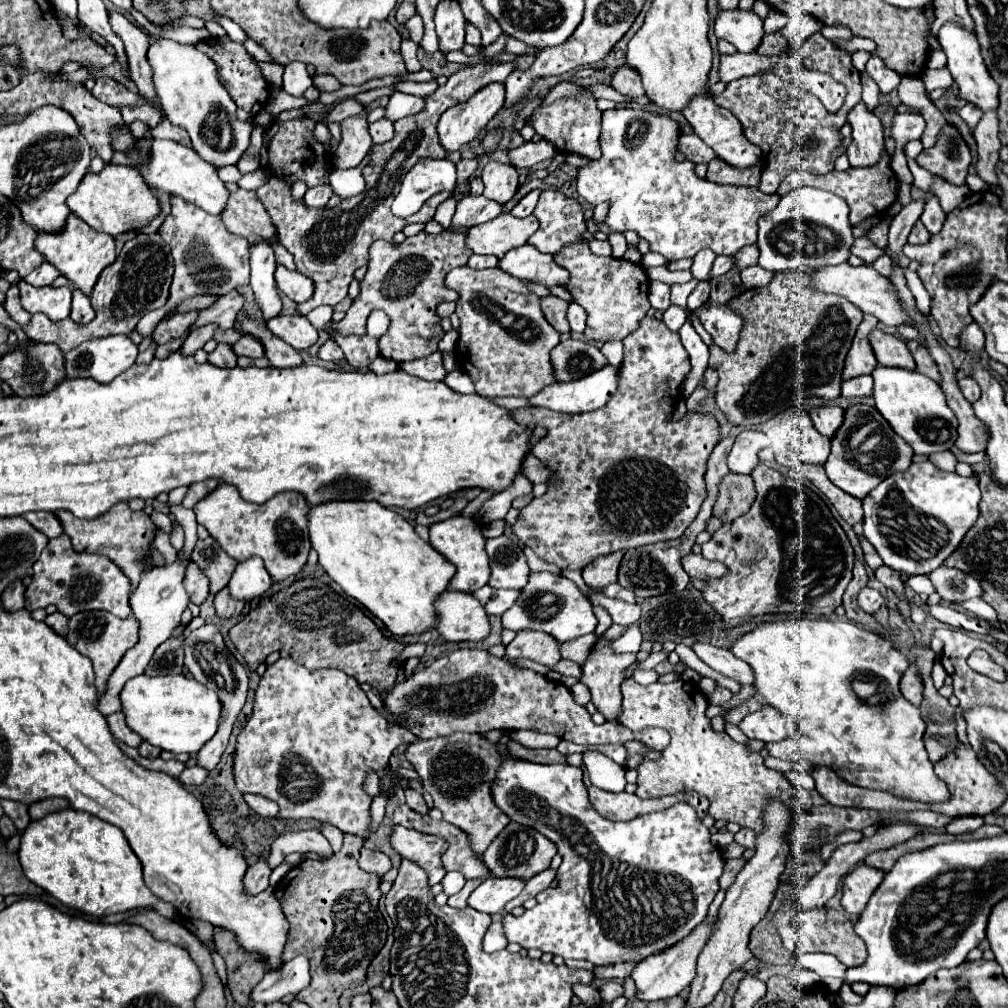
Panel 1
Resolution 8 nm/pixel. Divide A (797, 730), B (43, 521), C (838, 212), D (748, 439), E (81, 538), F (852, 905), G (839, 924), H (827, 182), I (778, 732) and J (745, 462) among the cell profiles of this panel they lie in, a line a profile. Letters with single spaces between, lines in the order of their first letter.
A
B
C
D J
E
F
G
H
I

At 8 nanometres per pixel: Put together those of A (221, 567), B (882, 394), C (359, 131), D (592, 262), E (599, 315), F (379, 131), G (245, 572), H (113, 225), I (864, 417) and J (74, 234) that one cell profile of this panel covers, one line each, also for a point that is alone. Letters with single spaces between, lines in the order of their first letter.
A
B
C
D E
F
G
H
I
J

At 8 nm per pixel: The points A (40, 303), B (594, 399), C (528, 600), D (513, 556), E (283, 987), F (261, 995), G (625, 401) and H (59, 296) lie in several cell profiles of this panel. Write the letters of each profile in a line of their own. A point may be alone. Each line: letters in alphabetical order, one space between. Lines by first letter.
A H
B
C
D
E F
G

